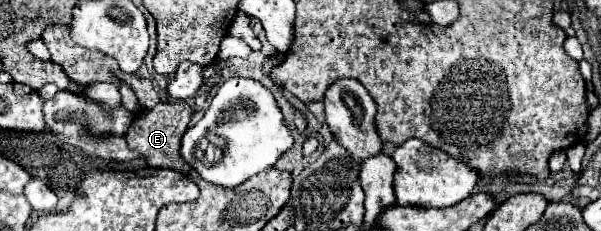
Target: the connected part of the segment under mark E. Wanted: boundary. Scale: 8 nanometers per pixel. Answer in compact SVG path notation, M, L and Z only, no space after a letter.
M180 102L180 104L157 104L154 110L142 112L138 114L138 118L132 122L132 126L126 132L126 142L130 148L138 150L148 166L152 168L174 168L182 174L190 172L190 166L180 158L178 150L180 150L180 138L186 132L190 122L190 106Z

